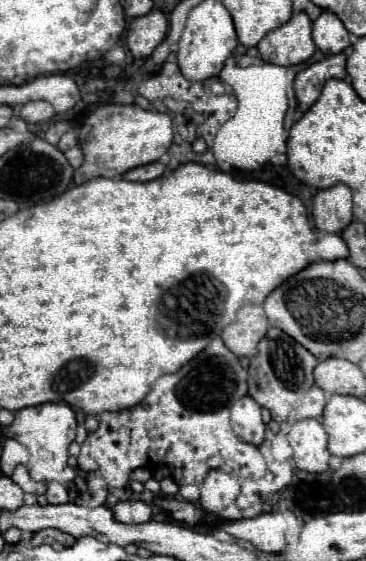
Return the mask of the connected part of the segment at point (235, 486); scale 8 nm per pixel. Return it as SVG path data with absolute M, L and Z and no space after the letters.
M209 469L207 477L201 483L201 505L211 511L217 513L221 509L227 507L227 503L231 503L241 491L241 483L237 477L225 473L223 469Z

